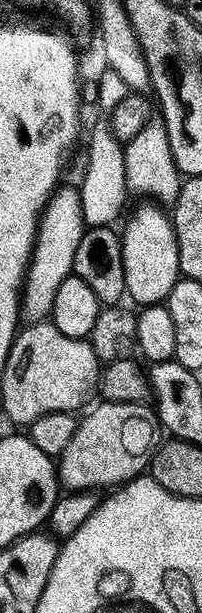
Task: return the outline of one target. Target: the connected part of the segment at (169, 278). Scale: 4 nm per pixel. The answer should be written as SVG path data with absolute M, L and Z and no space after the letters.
M145 204L149 205L139 206L130 215L121 233L125 292L130 302L138 301L141 307L162 304L182 276L177 236L170 214L156 204Z

